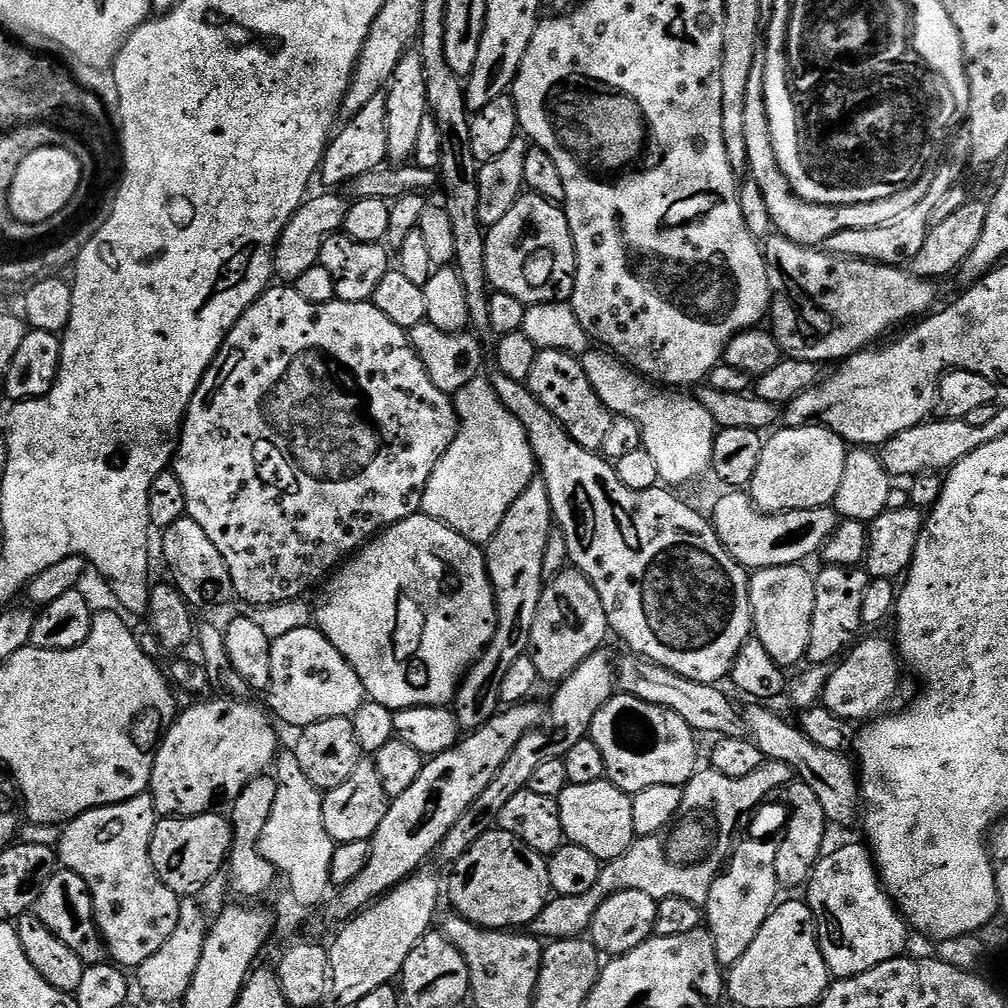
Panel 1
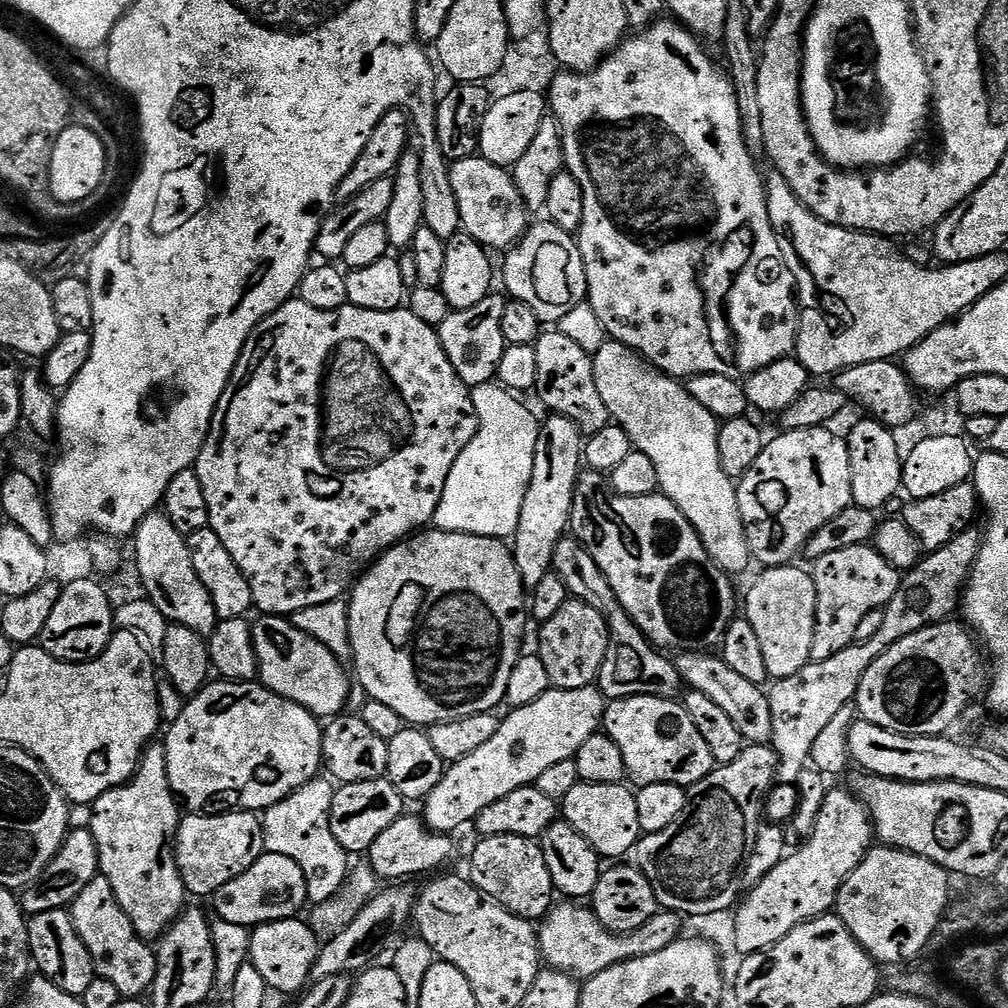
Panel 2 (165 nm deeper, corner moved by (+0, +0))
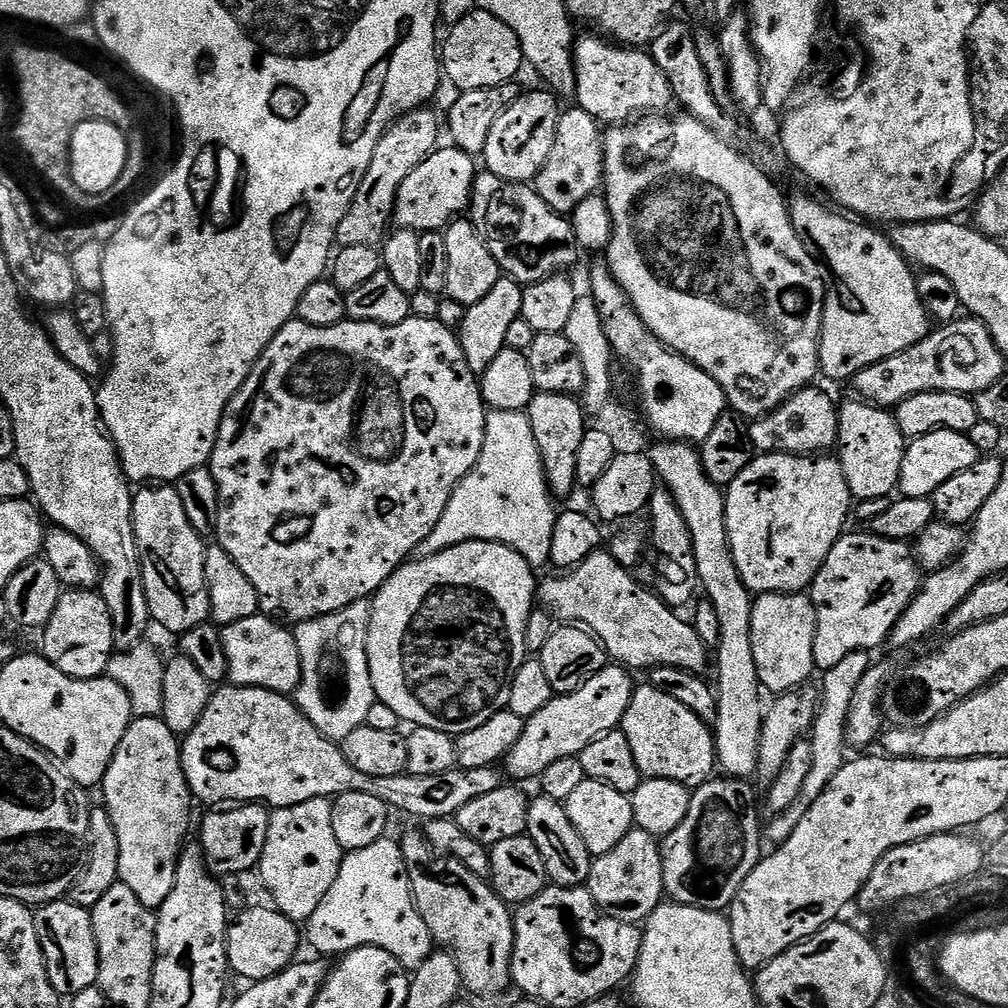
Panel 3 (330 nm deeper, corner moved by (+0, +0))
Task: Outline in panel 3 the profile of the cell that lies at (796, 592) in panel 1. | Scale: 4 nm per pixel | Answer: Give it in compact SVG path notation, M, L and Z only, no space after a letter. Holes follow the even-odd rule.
M765 592L755 597L752 606L752 645L758 678L772 694L790 692L807 685L814 673L816 608L811 595L799 592Z

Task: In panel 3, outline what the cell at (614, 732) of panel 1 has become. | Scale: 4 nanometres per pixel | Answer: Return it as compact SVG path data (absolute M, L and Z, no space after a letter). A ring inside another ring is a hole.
M651 682L637 687L632 701L624 715L622 730L630 748L634 750L634 760L638 762L641 777L649 780L669 780L685 784L695 790L701 784L713 779L717 771L716 738L713 729L704 723L690 706L682 706L662 688L655 688Z

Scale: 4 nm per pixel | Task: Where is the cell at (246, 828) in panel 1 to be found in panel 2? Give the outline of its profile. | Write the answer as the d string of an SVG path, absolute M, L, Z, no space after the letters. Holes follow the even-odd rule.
M284 855L277 858L260 856L254 866L234 878L233 882L222 886L212 897L217 919L244 928L293 919L308 901L307 882L302 868L292 858Z

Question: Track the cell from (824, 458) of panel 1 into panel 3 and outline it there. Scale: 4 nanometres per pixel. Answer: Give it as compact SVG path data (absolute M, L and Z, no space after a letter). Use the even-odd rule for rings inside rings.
M769 452L767 454L757 455L746 466L746 470L742 470L742 474L738 474L738 478L734 478L734 482L727 485L726 495L724 497L724 513L726 514L726 530L728 531L728 541L732 547L732 557L740 571L742 582L748 587L749 592L753 594L763 594L765 592L799 592L811 589L812 580L818 574L820 567L826 562L826 558L830 554L830 550L840 537L845 535L846 527L844 523L848 520L848 511L850 513L854 508L854 497L848 488L848 483L844 477L844 471L840 465L839 459L832 460L828 454L809 454L807 456L793 456L791 452Z

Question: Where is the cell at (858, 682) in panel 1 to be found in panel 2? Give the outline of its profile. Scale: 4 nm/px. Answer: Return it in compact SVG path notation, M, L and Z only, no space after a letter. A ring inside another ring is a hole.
M952 623L931 624L914 634L906 634L906 638L898 638L894 646L874 661L870 670L862 674L862 682L858 682L854 701L854 707L863 719L894 734L907 736L942 736L949 731L948 727L967 710L968 703L979 692L981 695L985 691L990 676L986 656L977 637L963 623Z

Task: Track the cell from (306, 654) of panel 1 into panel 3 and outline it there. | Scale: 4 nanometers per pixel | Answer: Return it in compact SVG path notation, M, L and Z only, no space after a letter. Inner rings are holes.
M257 614L242 618L242 622L225 624L222 631L228 658L228 680L233 685L265 688L281 694L292 694L299 688L304 663L300 661L295 635L283 623L267 615Z

